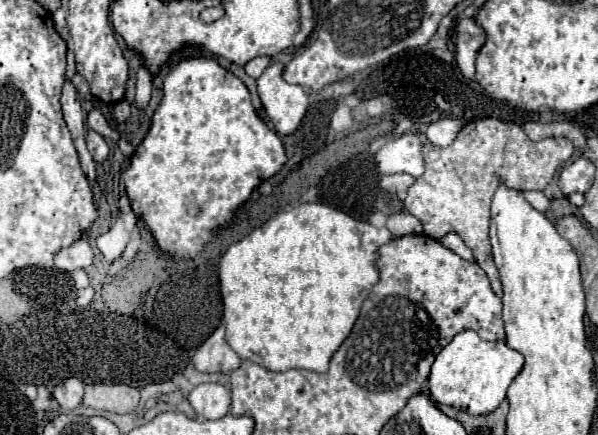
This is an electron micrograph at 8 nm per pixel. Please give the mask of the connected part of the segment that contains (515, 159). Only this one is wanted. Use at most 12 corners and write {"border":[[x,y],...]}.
{"border":[[467,123],[425,143],[405,209],[459,233],[501,295],[489,243],[499,179],[543,191],[573,143],[519,125]]}

